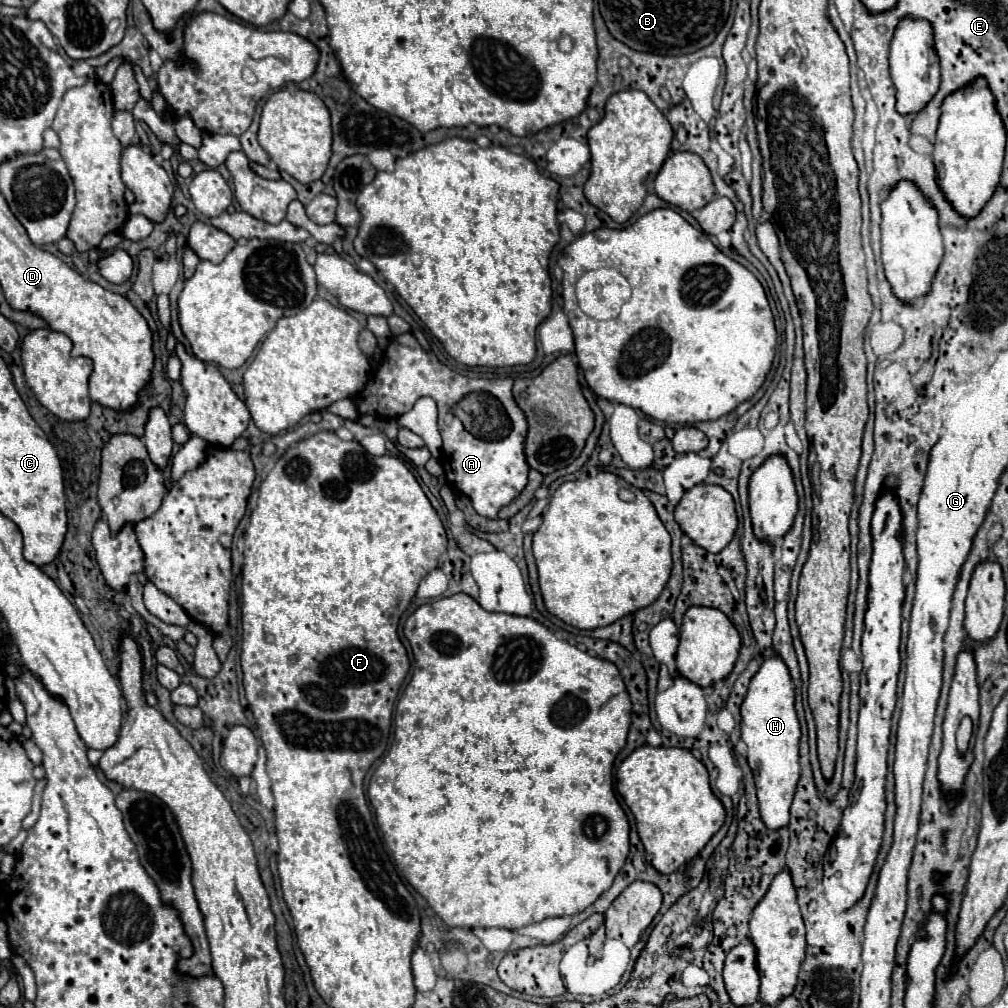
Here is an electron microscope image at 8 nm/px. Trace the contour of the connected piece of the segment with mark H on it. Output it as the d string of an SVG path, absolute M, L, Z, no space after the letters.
M772 656L766 660L748 686L748 694L742 702L742 740L748 746L746 760L754 772L754 782L758 790L760 816L766 828L784 828L790 820L790 804L800 778L798 762L798 742L800 724L794 710L794 684L786 664Z

